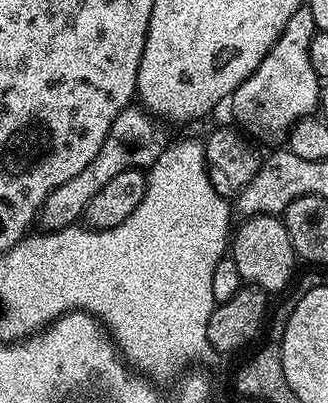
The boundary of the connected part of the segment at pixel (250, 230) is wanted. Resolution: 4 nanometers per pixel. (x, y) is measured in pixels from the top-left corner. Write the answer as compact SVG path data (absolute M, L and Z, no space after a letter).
M256 214L244 217L242 221L240 226L238 223L229 242L229 256L233 264L237 264L237 272L243 277L246 285L255 286L268 295L275 296L286 291L290 287L287 285L290 284L291 277L295 274L297 259L282 217Z

